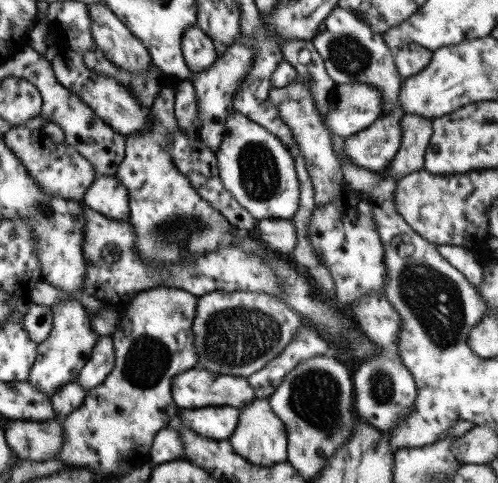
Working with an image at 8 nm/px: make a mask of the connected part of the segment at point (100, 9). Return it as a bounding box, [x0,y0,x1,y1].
[87,4,154,72]

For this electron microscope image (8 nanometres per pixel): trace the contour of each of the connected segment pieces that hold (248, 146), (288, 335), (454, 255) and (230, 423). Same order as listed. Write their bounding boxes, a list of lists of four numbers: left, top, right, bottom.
[[216,109,299,220],[191,290,303,378],[437,245,482,287],[178,406,241,440]]

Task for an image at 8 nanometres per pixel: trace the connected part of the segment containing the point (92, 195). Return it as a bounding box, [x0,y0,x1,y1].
[83,176,129,220]

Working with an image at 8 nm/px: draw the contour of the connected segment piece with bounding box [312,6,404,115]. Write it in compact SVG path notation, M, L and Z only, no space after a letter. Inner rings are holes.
M337 6L324 20L312 42L323 59L328 76L337 84L368 83L382 93L382 115L388 115L399 104L400 87L404 79L396 69L393 54L384 41L384 36L374 33L353 10Z

